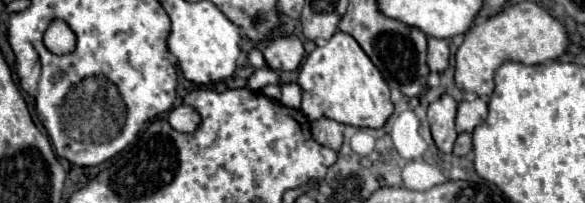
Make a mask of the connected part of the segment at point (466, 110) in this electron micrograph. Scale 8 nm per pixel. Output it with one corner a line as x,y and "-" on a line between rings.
483,98
463,100
457,108
457,132
473,132
479,124
485,122
487,102

